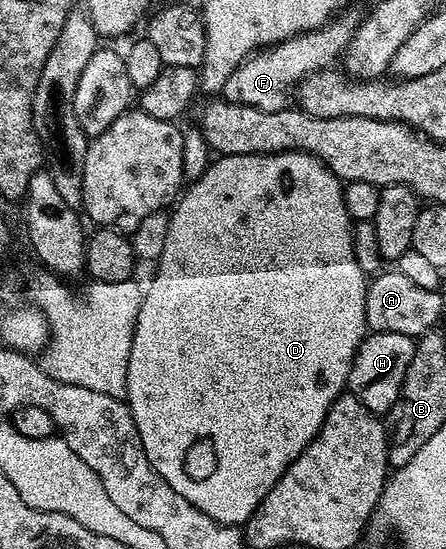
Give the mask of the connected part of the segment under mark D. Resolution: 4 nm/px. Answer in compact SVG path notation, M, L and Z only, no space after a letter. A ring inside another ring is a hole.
M272 152L266 156L221 156L214 159L208 170L180 193L179 199L172 205L168 217L169 225L167 226L167 239L163 241L163 254L155 261L157 273L154 274L153 281L144 289L143 306L139 306L139 318L135 322L135 338L131 342L131 358L127 362L125 396L131 414L135 418L135 426L139 430L143 450L147 454L147 462L151 462L151 466L160 474L163 482L167 482L167 486L171 486L171 490L175 490L175 494L183 494L183 498L187 498L187 502L191 502L191 506L195 506L199 510L203 510L203 514L215 518L215 522L244 526L251 518L251 514L255 514L259 502L263 502L263 498L267 498L267 494L273 489L275 482L279 482L281 475L289 469L291 462L295 462L295 458L299 458L299 454L303 454L303 450L312 442L315 434L319 434L319 430L327 418L327 410L331 410L333 403L346 391L351 362L367 335L365 322L367 273L359 266L359 262L355 262L353 253L354 221L350 220L347 214L342 181L338 180L335 173L326 168L320 160L308 156L306 152Z

